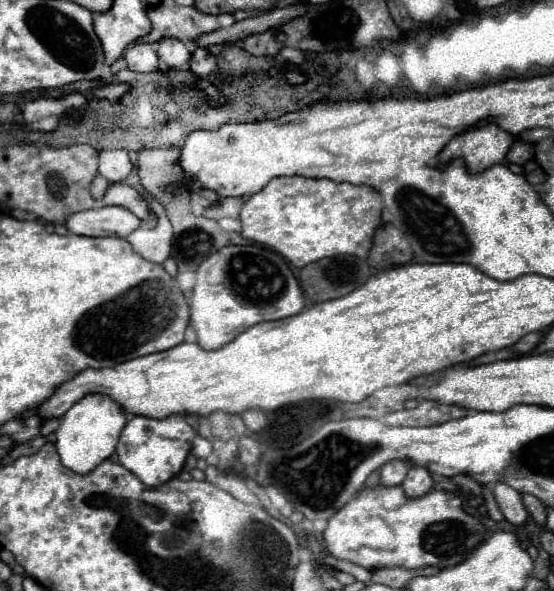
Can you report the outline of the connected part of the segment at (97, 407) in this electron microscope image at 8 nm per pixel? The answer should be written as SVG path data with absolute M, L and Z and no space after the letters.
M85 394L79 402L75 402L65 412L65 416L61 418L61 426L55 432L55 438L57 438L55 444L59 450L61 462L69 470L75 470L77 474L91 472L115 452L119 434L125 424L127 424L127 414L123 412L121 404L117 404L105 394Z

